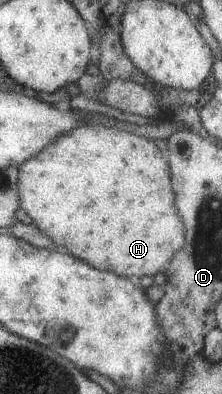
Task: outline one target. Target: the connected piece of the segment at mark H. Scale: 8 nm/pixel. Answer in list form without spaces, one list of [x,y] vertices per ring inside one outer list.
[[[102,124],[80,126],[17,168],[19,207],[32,218],[32,225],[92,267],[140,279],[164,274],[174,254],[183,249],[185,225],[174,205],[167,155],[154,140]]]

